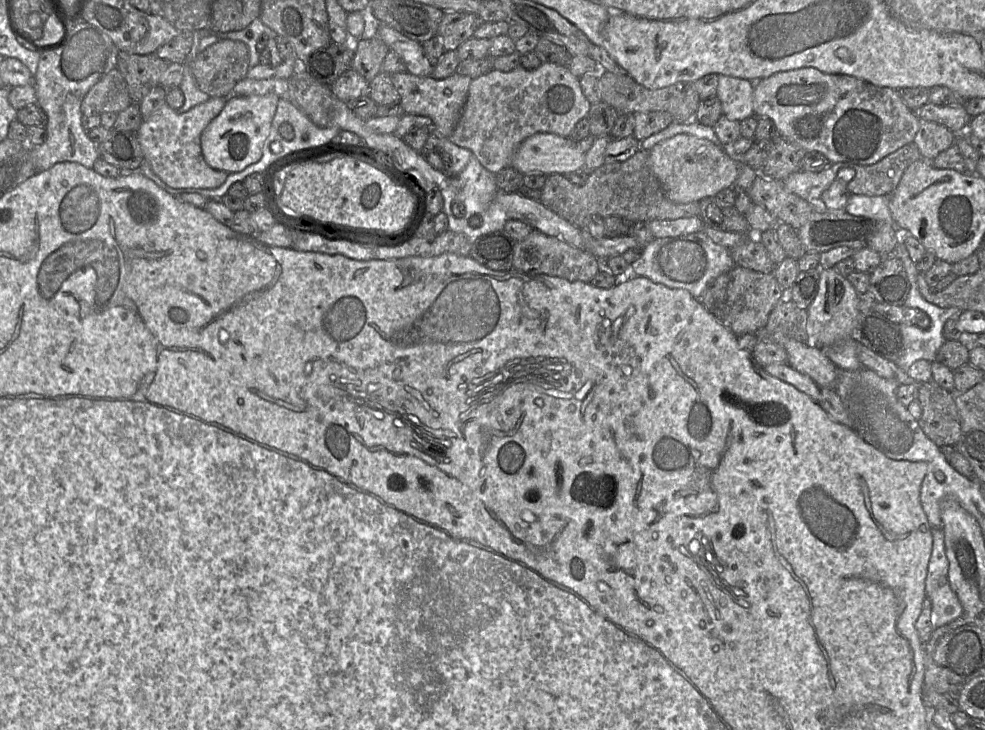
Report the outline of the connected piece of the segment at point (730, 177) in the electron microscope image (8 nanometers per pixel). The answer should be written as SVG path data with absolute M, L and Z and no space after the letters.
M686 133L659 142L648 152L649 168L658 179L667 198L678 204L716 197L721 190L731 188L739 174L739 157L731 156L724 148L707 139Z

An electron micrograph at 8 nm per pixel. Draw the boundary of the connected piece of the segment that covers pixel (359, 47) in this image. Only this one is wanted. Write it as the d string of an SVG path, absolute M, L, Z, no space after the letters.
M377 37L353 41L351 69L370 82L379 72L389 48Z

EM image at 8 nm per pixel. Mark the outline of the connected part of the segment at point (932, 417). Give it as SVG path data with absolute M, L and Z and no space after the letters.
M933 380L924 382L919 388L922 415L918 423L925 435L939 447L955 446L960 439L961 426L955 394Z

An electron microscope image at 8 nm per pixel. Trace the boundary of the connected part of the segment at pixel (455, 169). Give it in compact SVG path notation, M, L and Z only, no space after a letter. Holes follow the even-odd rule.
M441 137L440 147L449 156L448 174L456 176L450 177L450 185L440 190L443 198L442 212L447 216L448 229L465 234L471 242L491 232L502 232L509 219L505 210L494 202L498 191L495 174L486 170L469 150L457 146L449 138ZM474 215L481 216L481 224L477 227L470 225L470 218Z

